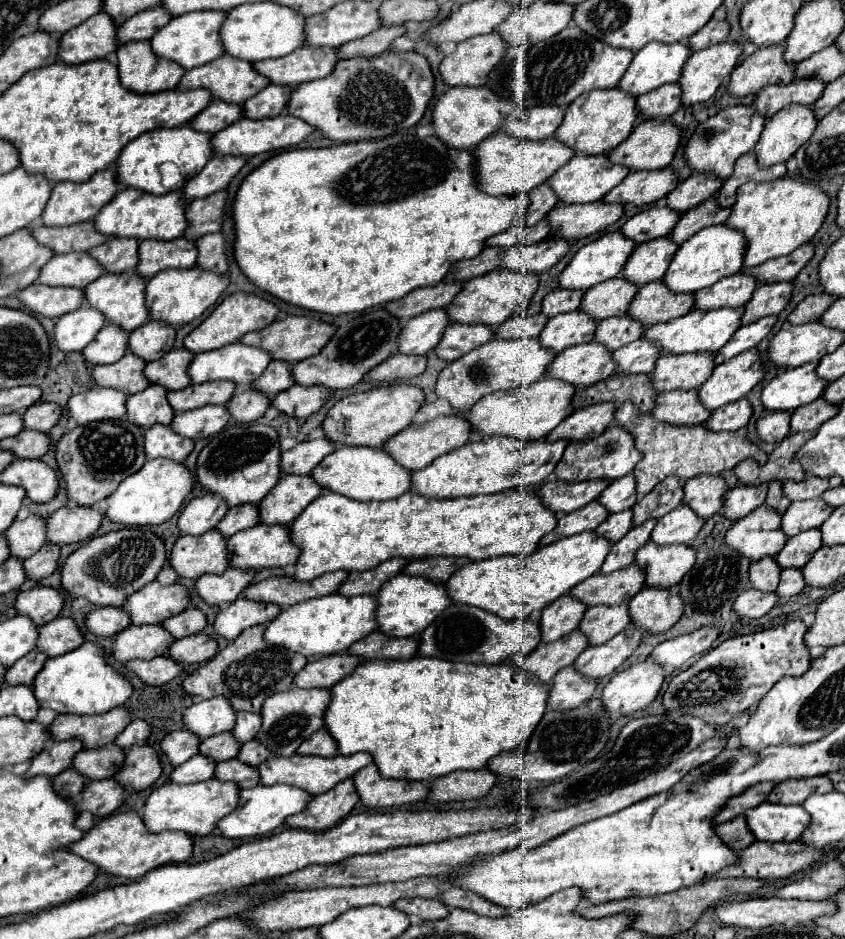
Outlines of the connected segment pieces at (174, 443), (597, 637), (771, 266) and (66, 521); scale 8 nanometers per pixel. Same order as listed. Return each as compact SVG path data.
M156 423L146 429L144 447L146 447L148 459L166 457L166 459L184 461L190 455L190 451L194 449L194 441L174 433L172 427L168 427L168 425Z
M628 603L622 605L596 605L590 607L580 623L580 631L588 635L590 645L600 645L612 639L614 635L622 633L630 625L630 613Z
M806 243L792 251L790 255L770 259L758 267L742 269L744 273L754 275L760 283L776 283L776 281L792 281L814 257L814 245Z
M70 503L70 507L58 509L48 517L48 541L50 543L80 543L90 539L102 525L104 513L96 507L82 507Z

